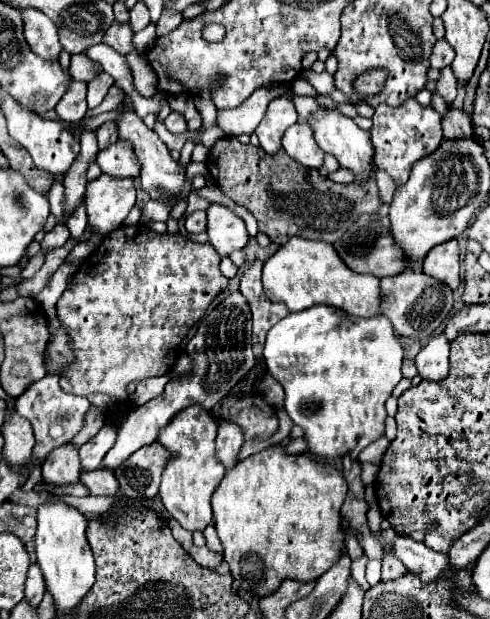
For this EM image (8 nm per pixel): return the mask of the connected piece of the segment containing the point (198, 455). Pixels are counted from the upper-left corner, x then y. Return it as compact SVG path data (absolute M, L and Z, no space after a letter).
M191 405L179 411L169 425L161 427L157 437L157 441L171 453L159 485L159 497L167 513L189 531L203 531L213 521L209 499L225 473L225 467L215 457L215 433L217 423L213 415L201 405Z

